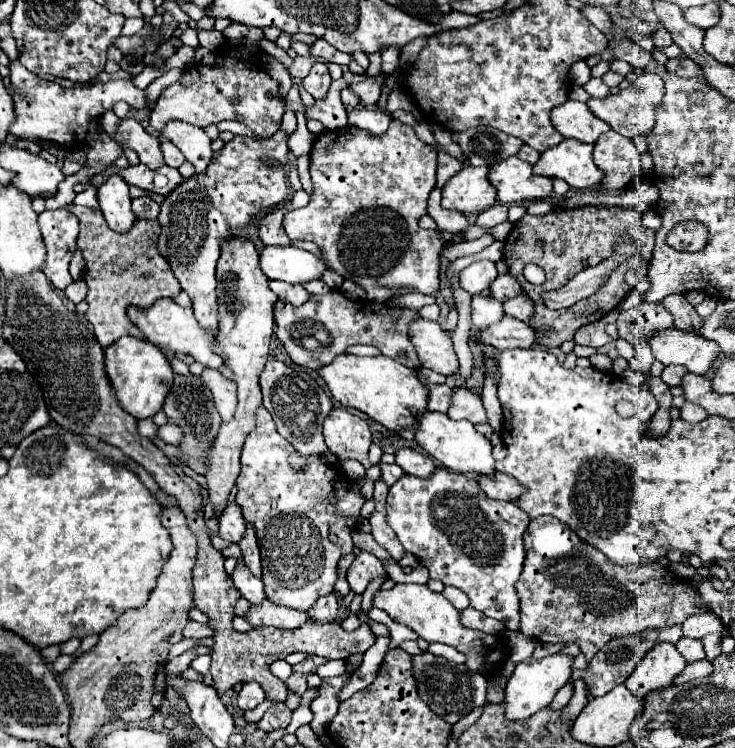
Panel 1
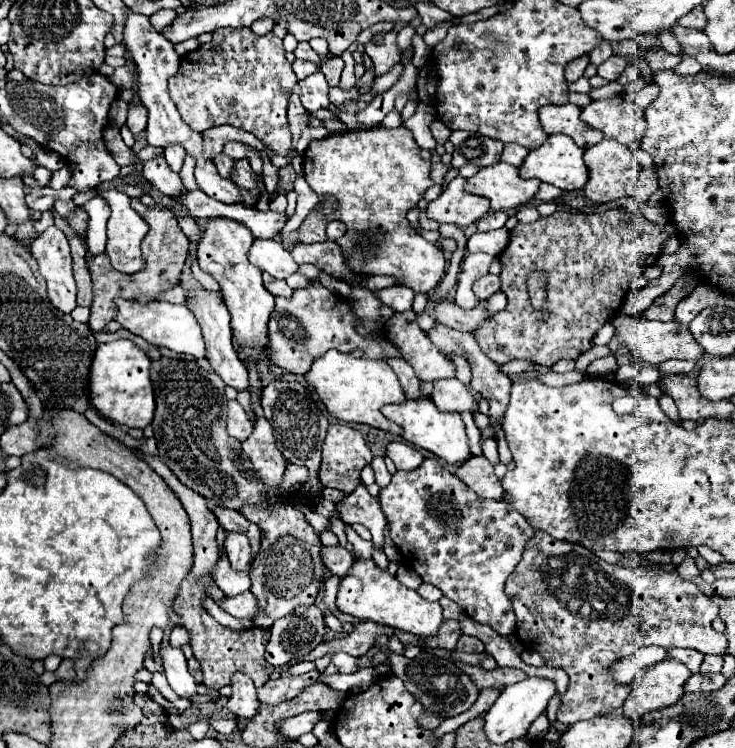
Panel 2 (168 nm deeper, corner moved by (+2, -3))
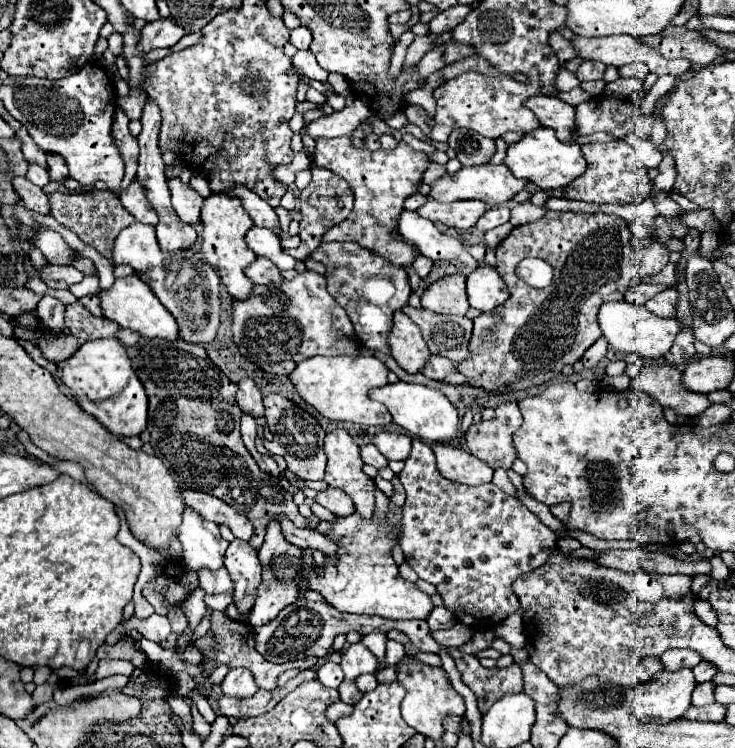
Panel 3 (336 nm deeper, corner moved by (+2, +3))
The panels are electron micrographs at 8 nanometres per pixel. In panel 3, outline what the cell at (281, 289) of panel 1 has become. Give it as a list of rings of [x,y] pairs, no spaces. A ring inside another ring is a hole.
[[[257,257],[247,269],[245,269],[245,275],[253,281],[253,283],[265,283],[265,285],[279,285],[283,279],[279,275],[279,269],[269,261],[269,259],[261,259]]]

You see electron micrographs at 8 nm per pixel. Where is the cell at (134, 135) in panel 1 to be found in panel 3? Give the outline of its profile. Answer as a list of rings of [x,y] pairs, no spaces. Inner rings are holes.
[[[171,179],[169,181],[169,191],[171,191],[171,199],[173,199],[173,209],[177,213],[177,217],[187,223],[187,225],[197,225],[201,223],[199,217],[199,209],[203,205],[203,197],[199,193],[195,193],[189,183],[181,183],[179,179]]]

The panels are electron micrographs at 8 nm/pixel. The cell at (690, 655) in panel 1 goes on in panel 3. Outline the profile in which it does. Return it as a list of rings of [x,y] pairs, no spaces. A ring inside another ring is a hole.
[[[669,649],[661,655],[661,663],[667,671],[679,671],[683,667],[693,669],[701,661],[701,655],[693,649]]]

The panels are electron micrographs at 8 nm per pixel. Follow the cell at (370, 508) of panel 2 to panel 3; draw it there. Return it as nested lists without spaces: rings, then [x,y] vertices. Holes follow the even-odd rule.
[[[327,487],[325,491],[317,493],[315,501],[319,505],[323,505],[325,509],[329,509],[331,513],[335,513],[335,515],[349,515],[355,509],[353,501],[343,491],[341,489],[333,489],[333,487]]]

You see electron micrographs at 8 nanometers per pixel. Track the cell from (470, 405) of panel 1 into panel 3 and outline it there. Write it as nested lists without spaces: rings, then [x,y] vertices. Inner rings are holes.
[[[431,355],[429,361],[425,363],[425,369],[421,369],[421,373],[429,379],[435,379],[435,381],[443,381],[449,373],[453,373],[455,367],[449,359],[441,357],[441,355]]]

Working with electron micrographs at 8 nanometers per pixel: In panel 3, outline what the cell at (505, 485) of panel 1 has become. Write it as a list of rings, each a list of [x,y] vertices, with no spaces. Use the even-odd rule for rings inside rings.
[[[437,443],[433,447],[433,453],[437,457],[439,473],[449,481],[465,485],[483,485],[493,479],[493,469],[489,469],[489,465],[473,457],[469,451],[463,451],[449,443]]]

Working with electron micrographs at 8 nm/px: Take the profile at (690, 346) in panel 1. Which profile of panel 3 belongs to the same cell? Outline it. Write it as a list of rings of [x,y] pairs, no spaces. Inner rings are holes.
[[[607,301],[605,305],[601,305],[601,309],[597,313],[597,321],[603,331],[603,337],[607,339],[607,343],[613,349],[617,349],[621,353],[637,353],[641,357],[663,357],[669,351],[669,347],[673,345],[675,335],[681,329],[677,321],[657,317],[655,313],[647,311],[645,307],[633,305],[629,301]]]

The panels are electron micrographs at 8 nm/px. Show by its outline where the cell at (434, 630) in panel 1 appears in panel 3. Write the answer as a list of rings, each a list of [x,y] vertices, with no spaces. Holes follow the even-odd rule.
[[[389,503],[389,511],[385,519],[377,519],[375,515],[371,519],[363,519],[357,511],[351,513],[349,517],[335,517],[329,521],[329,531],[325,533],[335,545],[337,551],[335,555],[325,557],[325,563],[321,567],[313,567],[307,573],[307,583],[311,591],[317,591],[329,605],[343,613],[357,613],[357,615],[379,615],[387,619],[427,619],[427,615],[433,609],[431,597],[425,595],[415,587],[415,583],[405,581],[399,575],[399,567],[395,565],[391,557],[391,549],[397,545],[401,533],[401,507],[395,503]]]

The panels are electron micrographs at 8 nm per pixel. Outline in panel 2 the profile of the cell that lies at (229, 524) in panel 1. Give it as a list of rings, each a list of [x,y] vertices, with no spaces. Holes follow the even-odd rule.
[[[227,533],[223,549],[225,549],[227,559],[229,559],[233,569],[237,569],[237,571],[249,571],[251,569],[251,547],[249,547],[249,539],[245,535]]]

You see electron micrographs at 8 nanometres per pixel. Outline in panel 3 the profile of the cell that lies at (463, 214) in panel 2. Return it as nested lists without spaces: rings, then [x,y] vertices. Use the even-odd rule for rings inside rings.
[[[429,199],[417,213],[433,223],[443,223],[455,229],[469,229],[473,227],[481,215],[485,213],[485,203],[481,201],[453,201],[453,203],[439,203]]]

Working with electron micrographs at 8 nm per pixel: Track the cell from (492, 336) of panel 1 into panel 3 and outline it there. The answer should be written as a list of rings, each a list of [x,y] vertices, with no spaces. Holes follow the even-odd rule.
[[[445,275],[443,279],[431,283],[421,295],[421,305],[435,313],[465,315],[469,309],[469,301],[465,295],[463,275]]]

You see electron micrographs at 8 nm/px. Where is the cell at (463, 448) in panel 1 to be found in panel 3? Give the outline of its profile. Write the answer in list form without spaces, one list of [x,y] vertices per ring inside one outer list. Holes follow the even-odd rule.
[[[397,381],[397,383],[387,383],[385,387],[377,387],[369,391],[369,397],[373,401],[383,403],[393,421],[407,429],[413,437],[419,437],[423,441],[433,441],[433,443],[449,443],[459,435],[459,415],[457,409],[451,405],[451,401],[439,391],[439,389],[431,389],[419,383],[405,383],[405,381]]]

